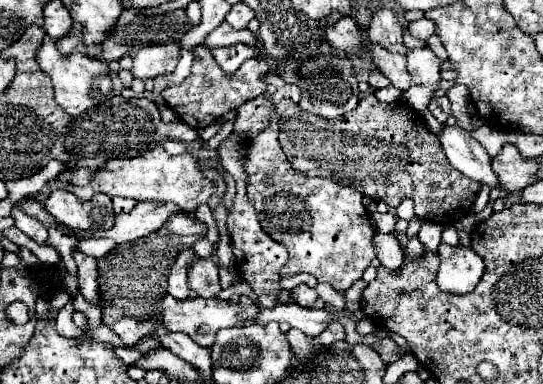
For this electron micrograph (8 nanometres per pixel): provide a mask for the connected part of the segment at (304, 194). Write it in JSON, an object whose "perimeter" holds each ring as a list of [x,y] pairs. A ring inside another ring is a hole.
{"perimeter":[[[272,111],[270,125],[246,143],[246,153],[244,153],[244,171],[248,173],[246,195],[258,213],[258,221],[262,223],[262,229],[274,241],[282,243],[290,253],[290,259],[280,271],[282,277],[292,277],[296,273],[310,273],[320,283],[330,283],[336,291],[346,291],[354,281],[362,279],[364,269],[376,257],[376,251],[372,247],[374,229],[370,225],[370,215],[362,205],[362,193],[352,187],[338,185],[324,177],[304,177],[298,171],[294,171],[278,143],[278,121],[280,121],[278,113]]]}

